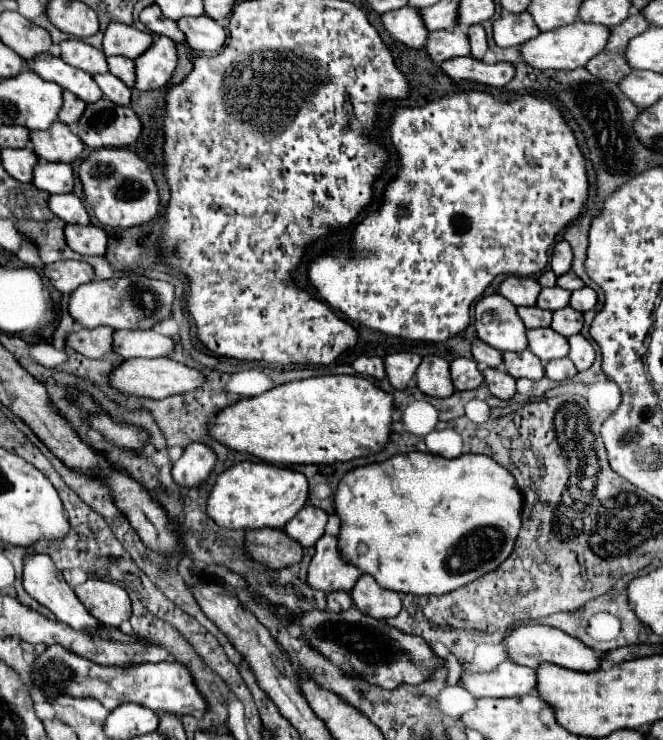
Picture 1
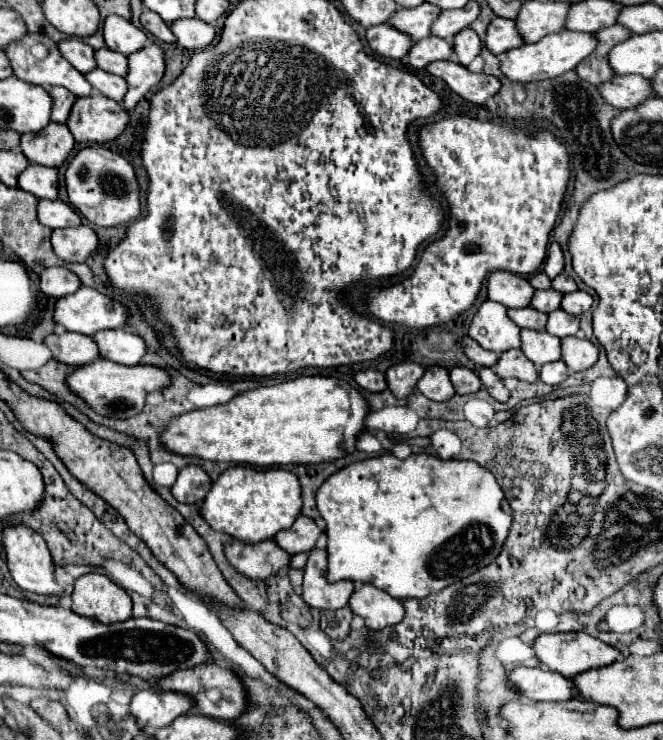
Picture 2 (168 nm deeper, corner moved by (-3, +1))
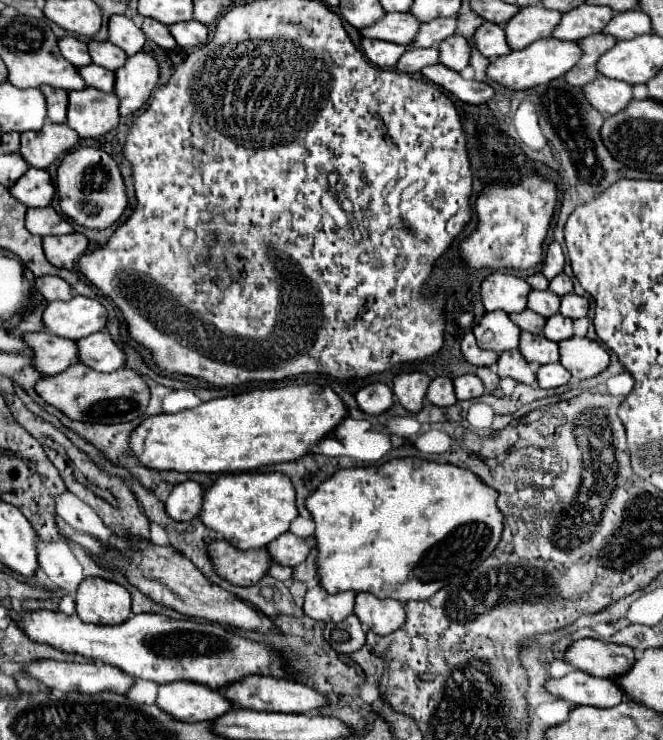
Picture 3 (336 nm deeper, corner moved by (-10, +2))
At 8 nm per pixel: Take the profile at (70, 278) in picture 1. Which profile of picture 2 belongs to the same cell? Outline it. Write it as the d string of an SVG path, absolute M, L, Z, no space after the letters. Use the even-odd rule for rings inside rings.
M44 268L44 272L40 274L40 290L46 296L62 298L76 292L80 286L80 278L66 268Z

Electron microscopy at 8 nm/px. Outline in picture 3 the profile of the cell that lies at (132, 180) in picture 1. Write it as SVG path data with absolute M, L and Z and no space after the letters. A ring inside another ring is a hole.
M79 147L65 155L57 169L55 189L59 195L61 213L73 223L89 229L111 227L127 209L125 183L117 169L117 163L105 151L95 147Z

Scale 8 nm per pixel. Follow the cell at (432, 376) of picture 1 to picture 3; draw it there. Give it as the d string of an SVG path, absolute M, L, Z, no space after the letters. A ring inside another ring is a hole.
M449 377L433 379L427 389L427 399L429 399L429 403L433 403L437 407L451 407L453 403L457 403L453 381Z

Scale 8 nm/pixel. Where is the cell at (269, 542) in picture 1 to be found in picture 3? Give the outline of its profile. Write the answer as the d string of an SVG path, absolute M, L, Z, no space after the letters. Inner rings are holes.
M215 539L213 543L209 543L207 553L211 557L215 573L219 573L225 581L231 581L233 585L241 587L255 585L273 565L271 557L267 555L267 549L239 551L223 539Z

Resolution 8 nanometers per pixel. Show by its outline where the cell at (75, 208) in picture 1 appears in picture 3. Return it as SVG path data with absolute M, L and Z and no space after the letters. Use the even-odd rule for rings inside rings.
M53 207L29 209L25 223L27 223L27 231L31 231L33 235L39 235L39 237L73 233L73 225L63 215L59 215Z

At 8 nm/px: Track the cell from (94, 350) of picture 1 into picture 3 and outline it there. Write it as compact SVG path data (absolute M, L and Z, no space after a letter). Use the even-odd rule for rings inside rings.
M49 331L25 333L21 339L33 353L33 369L41 375L57 375L77 361L77 345L71 339L57 337Z

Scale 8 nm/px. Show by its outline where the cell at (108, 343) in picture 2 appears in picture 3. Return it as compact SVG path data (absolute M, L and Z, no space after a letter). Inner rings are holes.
M99 331L99 333L79 339L77 341L77 359L79 363L95 371L103 371L103 373L107 371L111 373L125 365L123 351L111 341L107 331Z

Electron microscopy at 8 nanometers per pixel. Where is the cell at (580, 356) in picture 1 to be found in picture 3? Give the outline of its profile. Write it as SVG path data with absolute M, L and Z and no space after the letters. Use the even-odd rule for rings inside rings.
M571 337L559 343L559 363L573 379L591 379L609 367L609 351L587 337Z

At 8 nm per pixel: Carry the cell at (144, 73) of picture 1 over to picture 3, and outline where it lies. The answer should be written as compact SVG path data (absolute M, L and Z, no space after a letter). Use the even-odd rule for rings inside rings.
M135 53L119 71L115 71L115 95L119 97L119 113L131 115L139 111L159 81L159 65L147 53Z

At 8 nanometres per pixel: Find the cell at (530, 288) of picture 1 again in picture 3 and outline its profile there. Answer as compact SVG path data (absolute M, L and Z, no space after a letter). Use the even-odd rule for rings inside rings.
M491 273L481 283L481 301L485 311L519 313L527 307L527 295L531 287L525 279L513 273Z

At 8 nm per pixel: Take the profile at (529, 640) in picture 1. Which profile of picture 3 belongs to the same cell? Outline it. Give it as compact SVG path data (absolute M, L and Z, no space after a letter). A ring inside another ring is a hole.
M581 639L567 651L567 661L589 675L617 679L635 663L635 651L625 645Z

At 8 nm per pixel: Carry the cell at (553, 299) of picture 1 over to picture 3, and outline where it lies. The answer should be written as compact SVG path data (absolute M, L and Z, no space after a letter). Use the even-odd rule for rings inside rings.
M549 289L547 291L531 291L527 295L527 299L529 299L527 309L531 307L531 311L537 311L545 319L559 311L559 297L555 293L551 293Z

